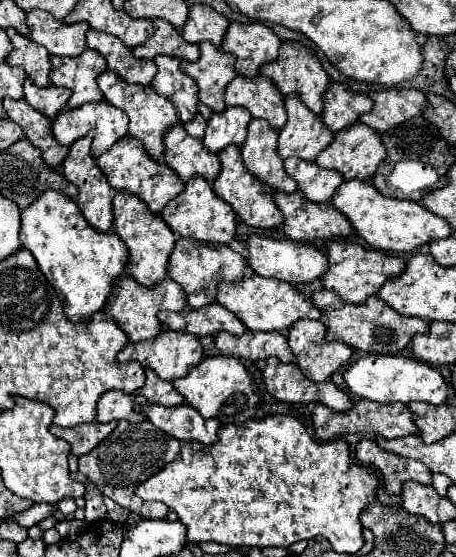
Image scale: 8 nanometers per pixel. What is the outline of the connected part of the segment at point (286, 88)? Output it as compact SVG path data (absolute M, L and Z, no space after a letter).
M284 42L280 46L280 54L276 62L270 62L266 66L262 66L260 70L264 78L270 78L274 82L274 86L280 90L282 96L290 96L296 94L316 116L322 114L322 106L324 106L324 92L330 88L330 78L324 72L324 68L320 66L318 58L314 56L312 50L304 48L298 42Z

